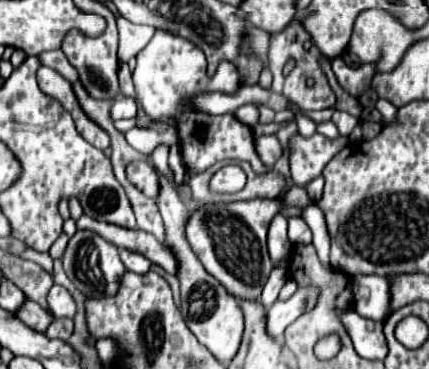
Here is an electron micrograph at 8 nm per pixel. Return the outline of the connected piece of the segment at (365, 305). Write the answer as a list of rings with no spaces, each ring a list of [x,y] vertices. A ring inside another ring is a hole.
[[[354,276],[354,310],[370,320],[384,320],[390,314],[390,280],[382,276]]]

